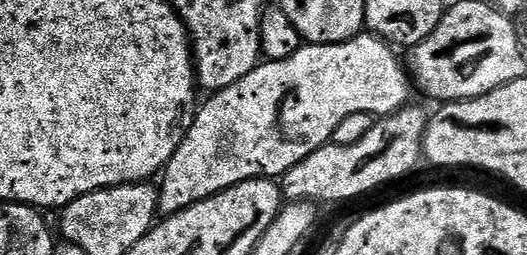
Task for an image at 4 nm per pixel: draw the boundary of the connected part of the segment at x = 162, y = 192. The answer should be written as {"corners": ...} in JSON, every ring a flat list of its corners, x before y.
{"corners":[[360,34,344,44,304,43,291,57,260,62,233,86,208,95,207,101,204,104,202,101,201,107,194,113,190,128,161,173,157,184,159,212,171,218,186,213,194,204,200,204,202,200,208,200,235,184,282,177,283,173,328,143,334,137,337,126,341,126,349,114,382,118,408,107,410,100,407,99,413,93,413,84,404,61,402,64,395,52,398,51,386,40,370,34]]}

